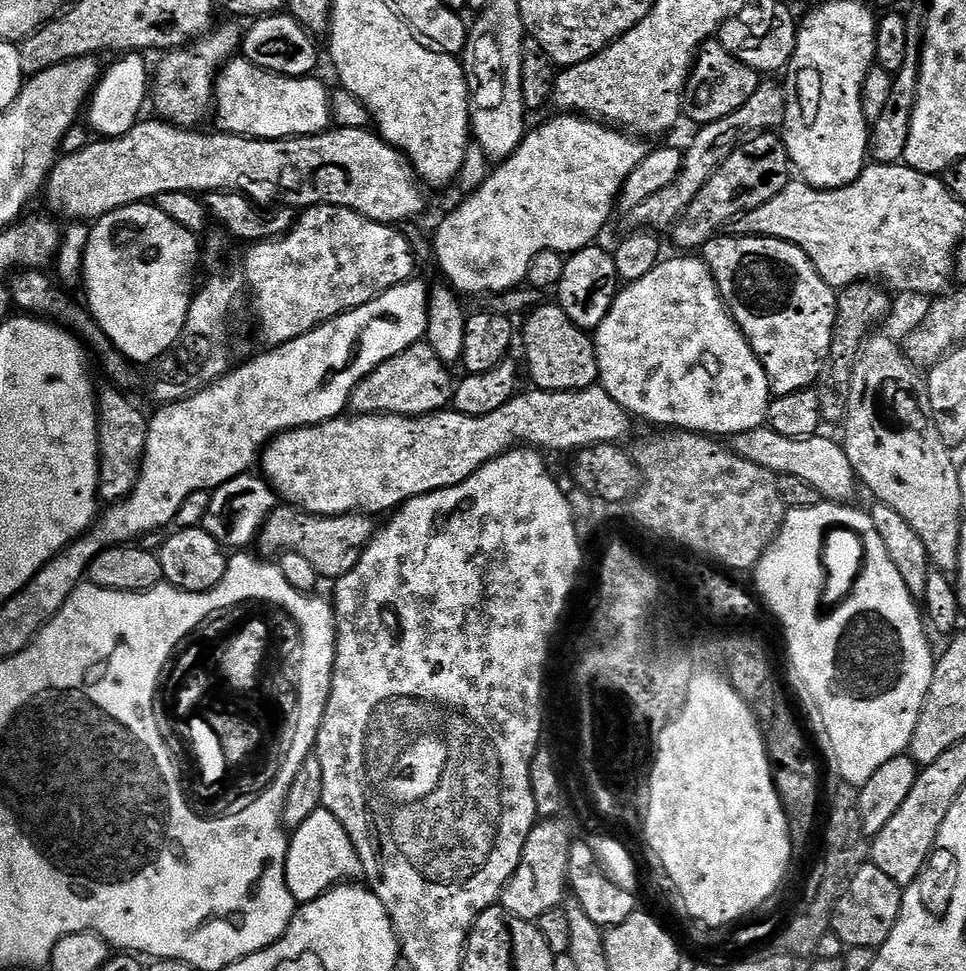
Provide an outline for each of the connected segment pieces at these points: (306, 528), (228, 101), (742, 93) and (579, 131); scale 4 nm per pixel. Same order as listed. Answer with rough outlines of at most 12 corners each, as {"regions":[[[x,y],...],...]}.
{"regions":[[[281,503],[264,519],[265,557],[302,554],[335,582],[362,558],[371,515],[319,516]],[[243,54],[216,77],[215,127],[251,140],[329,131],[329,89]],[[719,39],[701,45],[684,88],[693,125],[742,110],[762,76]],[[560,115],[441,222],[457,293],[589,247],[643,139]]]}

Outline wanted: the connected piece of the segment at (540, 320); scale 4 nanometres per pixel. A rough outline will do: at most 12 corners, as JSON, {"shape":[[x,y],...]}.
{"shape":[[559,303],[524,324],[528,376],[541,392],[600,378],[595,339]]}

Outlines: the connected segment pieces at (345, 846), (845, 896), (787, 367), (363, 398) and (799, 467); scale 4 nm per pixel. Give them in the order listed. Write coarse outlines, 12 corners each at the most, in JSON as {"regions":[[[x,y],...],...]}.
{"regions":[[[322,806],[291,833],[286,886],[309,904],[357,860],[342,822]],[[865,862],[839,889],[831,932],[845,949],[879,950],[902,886]],[[717,234],[702,259],[764,363],[812,388],[837,289],[790,242]],[[428,343],[362,378],[361,416],[425,416],[451,405],[454,379]],[[765,426],[730,447],[776,476],[810,482],[825,501],[851,501],[856,471],[843,443],[782,438]]]}

